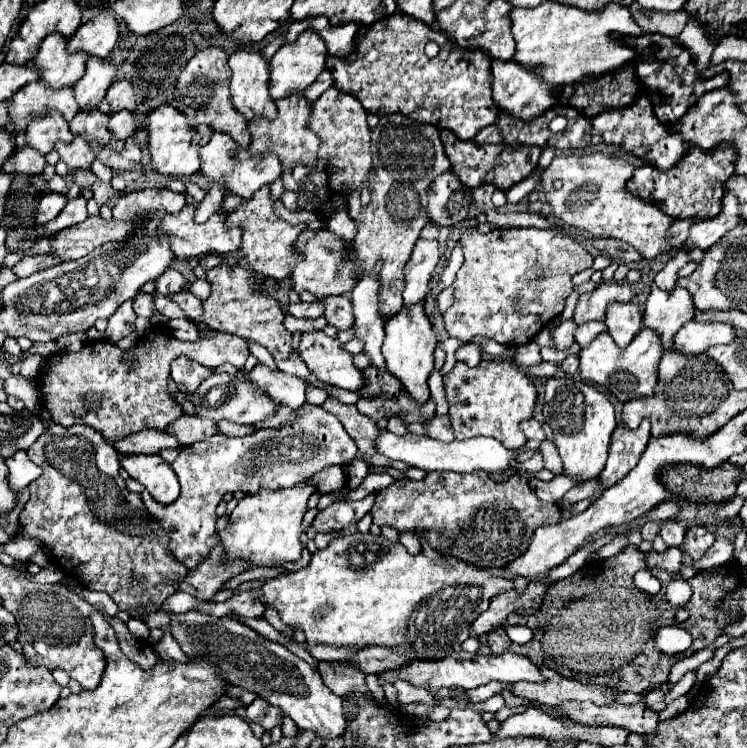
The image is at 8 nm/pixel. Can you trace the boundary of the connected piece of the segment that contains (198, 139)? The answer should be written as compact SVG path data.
M162 104L148 116L148 146L152 154L152 166L160 174L170 174L170 176L188 176L200 170L200 148L208 144L212 136L212 128L208 126L196 126L192 128L186 122L186 116L178 112L178 108L170 104Z

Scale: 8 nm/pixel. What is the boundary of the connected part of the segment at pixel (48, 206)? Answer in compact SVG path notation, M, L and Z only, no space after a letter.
M56 192L44 194L42 200L40 200L40 204L38 204L38 210L36 210L36 222L38 224L46 224L46 222L54 220L62 212L62 208L64 208L66 202L68 200L66 200L64 194L56 194Z

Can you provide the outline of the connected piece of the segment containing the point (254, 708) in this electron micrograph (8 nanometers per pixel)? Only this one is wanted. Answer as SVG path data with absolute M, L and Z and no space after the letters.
M256 698L248 708L246 708L246 716L252 722L258 722L262 728L272 730L274 726L282 724L282 716L280 716L280 708L272 708L264 698Z

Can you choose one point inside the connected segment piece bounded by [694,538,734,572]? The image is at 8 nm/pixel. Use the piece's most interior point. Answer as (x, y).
(720, 552)

